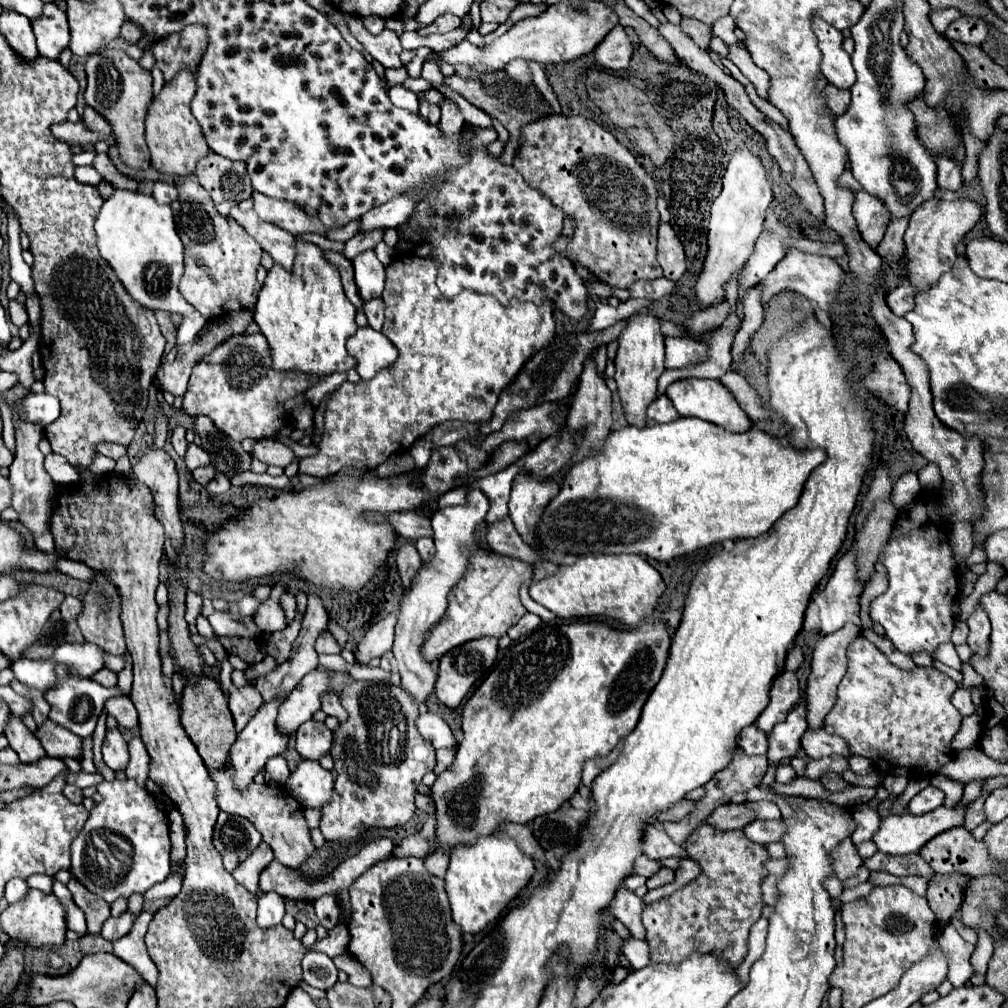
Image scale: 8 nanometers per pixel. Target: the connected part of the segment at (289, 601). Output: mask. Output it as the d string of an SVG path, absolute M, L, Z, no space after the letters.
M282 594L280 604L282 604L284 612L286 612L286 622L290 624L294 620L294 616L296 616L296 598L292 594Z

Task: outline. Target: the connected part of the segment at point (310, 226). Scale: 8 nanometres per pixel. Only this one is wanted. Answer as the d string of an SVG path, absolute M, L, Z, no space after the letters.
M254 192L252 200L254 200L254 210L262 220L284 228L294 236L302 232L318 232L318 234L328 232L328 228L316 216L308 216L304 210L300 210L300 206L292 202L268 198L260 192Z

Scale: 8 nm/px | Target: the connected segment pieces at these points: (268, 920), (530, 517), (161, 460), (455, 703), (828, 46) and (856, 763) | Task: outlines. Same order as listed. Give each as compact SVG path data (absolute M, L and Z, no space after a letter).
M266 892L258 896L258 918L256 924L260 928L278 926L284 918L284 900L276 892Z
M528 472L520 474L512 484L512 496L508 502L510 520L514 522L514 528L522 540L534 550L540 550L536 548L536 522L540 522L544 504L548 504L548 500L552 500L558 490L558 476L540 480Z
M146 448L132 472L138 482L144 482L156 502L156 518L162 522L166 536L172 540L176 552L182 550L182 522L178 516L178 476L174 470L174 460L166 450Z
M478 638L478 640L460 644L460 646L452 648L450 652L446 652L440 658L440 670L438 670L436 690L434 690L436 698L448 708L458 708L460 702L464 700L464 696L470 692L470 688L486 676L486 672L490 670L490 666L496 660L496 652L498 652L498 640L496 638Z
M812 20L812 28L816 28L816 38L822 52L820 70L824 72L824 78L838 88L852 88L856 74L850 64L850 54L842 50L842 32L830 24L824 24L824 20Z
M853 755L849 759L850 769L858 775L867 775L871 770L872 762L863 756Z

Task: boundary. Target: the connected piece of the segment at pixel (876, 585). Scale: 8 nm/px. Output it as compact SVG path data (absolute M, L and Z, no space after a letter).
M881 555L875 564L875 573L871 576L870 580L864 589L864 593L860 599L860 618L862 620L862 627L864 630L872 629L872 620L869 617L869 607L871 600L874 600L879 595L886 592L888 587L887 571L882 565Z

